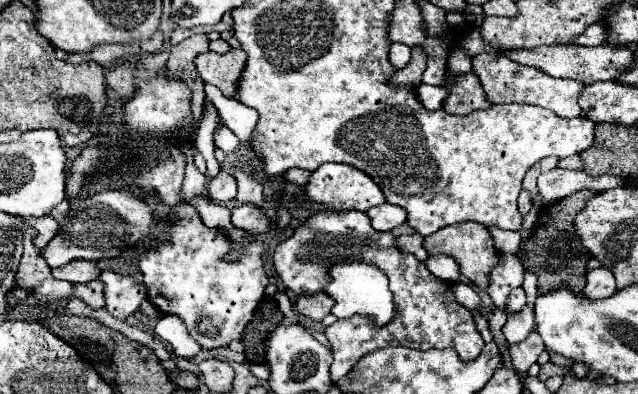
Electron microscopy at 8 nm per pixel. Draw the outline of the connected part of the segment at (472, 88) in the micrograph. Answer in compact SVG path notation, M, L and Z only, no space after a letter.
M460 73L450 81L450 75L444 75L444 87L448 87L448 97L442 103L442 109L450 115L468 115L476 109L488 109L490 103L482 91L480 79L474 73Z

